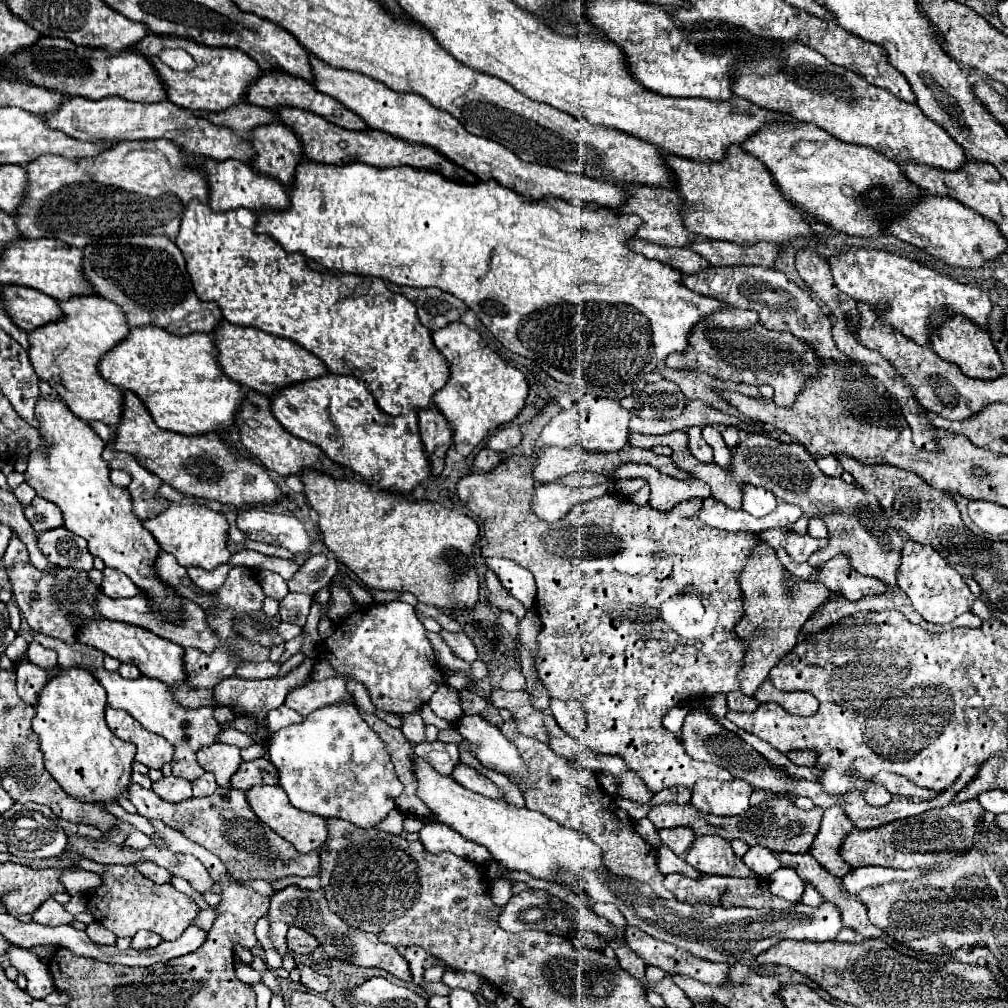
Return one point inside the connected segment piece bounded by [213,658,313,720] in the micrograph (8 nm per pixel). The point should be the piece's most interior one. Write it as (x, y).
(258, 697)

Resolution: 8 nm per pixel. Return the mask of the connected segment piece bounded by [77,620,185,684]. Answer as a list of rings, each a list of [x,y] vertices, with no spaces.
[[[85,620],[85,622],[77,624],[77,642],[93,646],[121,662],[135,664],[143,676],[161,680],[165,684],[175,684],[175,682],[185,680],[181,646],[145,630],[145,628],[137,628],[133,624],[123,624],[123,622],[111,622],[111,620]]]

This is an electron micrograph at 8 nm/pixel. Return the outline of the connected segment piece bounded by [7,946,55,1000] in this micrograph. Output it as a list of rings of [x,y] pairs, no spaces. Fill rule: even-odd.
[[[9,946],[7,950],[7,956],[11,960],[11,964],[21,972],[25,974],[27,978],[27,992],[41,1000],[45,998],[47,994],[55,992],[55,984],[53,984],[53,978],[51,978],[51,972],[49,968],[37,958],[33,956],[29,950],[25,948],[17,948],[17,946]]]

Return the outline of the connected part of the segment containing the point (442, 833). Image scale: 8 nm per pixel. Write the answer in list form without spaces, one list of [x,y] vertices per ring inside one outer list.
[[[429,822],[421,828],[421,844],[425,846],[427,852],[453,852],[465,860],[477,862],[477,864],[485,864],[487,860],[491,860],[489,850],[485,850],[483,846],[463,840],[457,832],[453,832],[449,826],[445,824],[437,824],[437,822]]]

